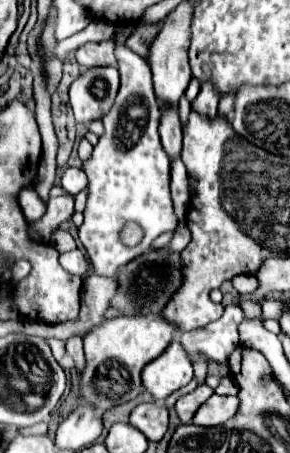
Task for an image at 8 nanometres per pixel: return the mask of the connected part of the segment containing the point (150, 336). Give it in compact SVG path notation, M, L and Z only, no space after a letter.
M134 314L104 320L84 334L86 368L80 376L82 398L94 404L100 412L124 404L142 392L140 372L142 368L160 356L178 332L176 324L170 324L162 314Z

